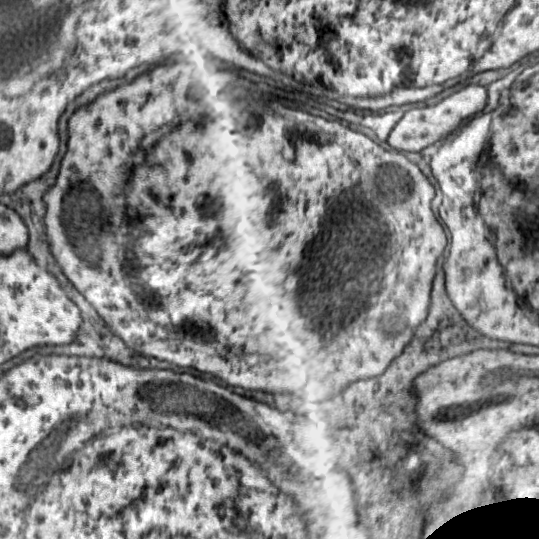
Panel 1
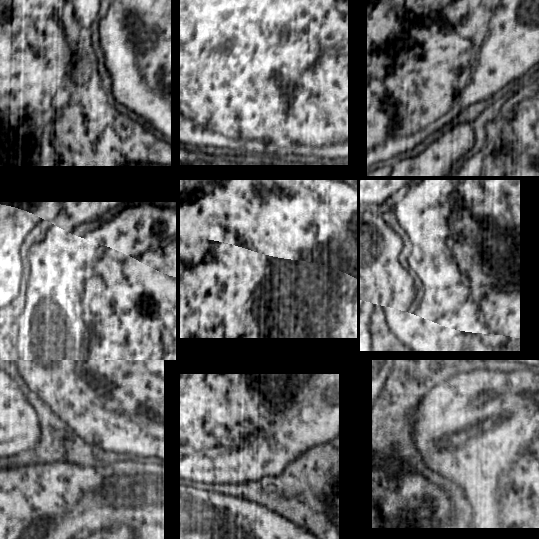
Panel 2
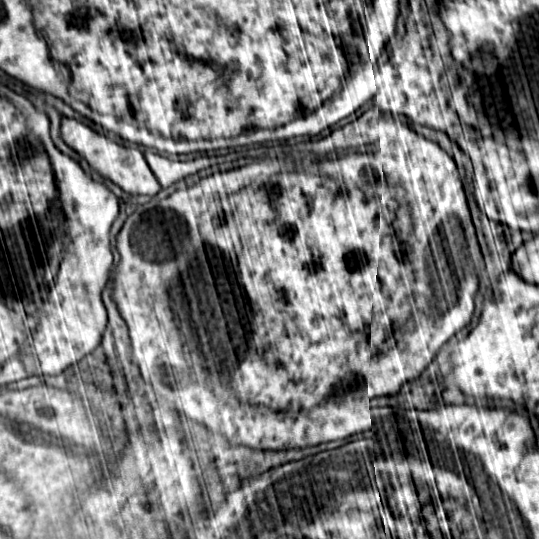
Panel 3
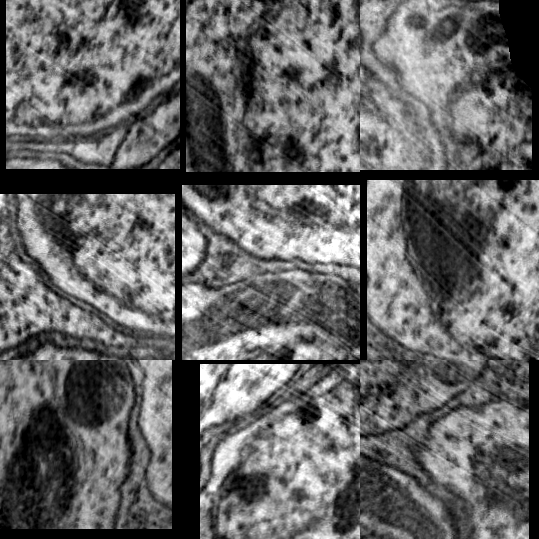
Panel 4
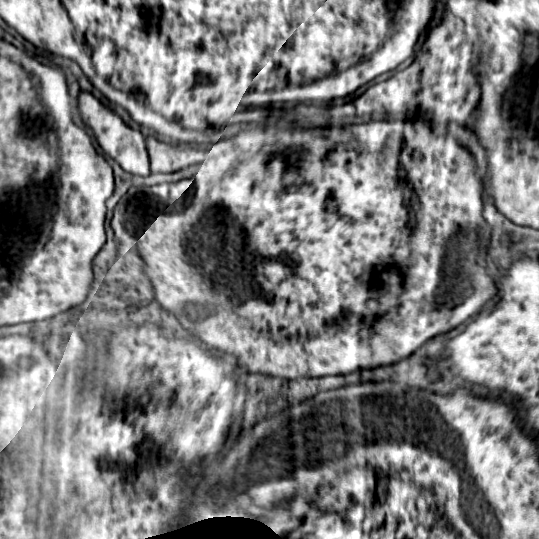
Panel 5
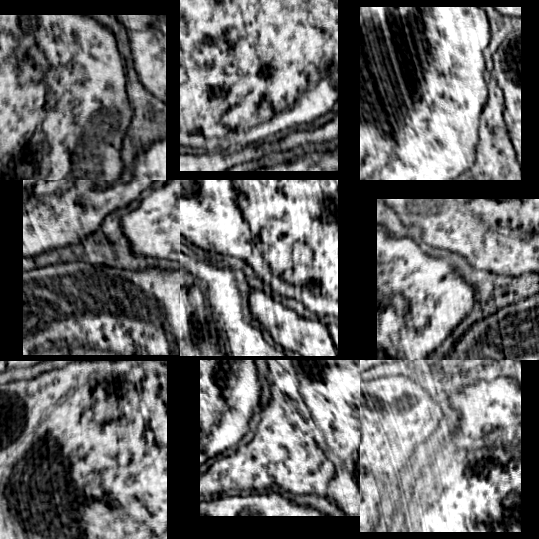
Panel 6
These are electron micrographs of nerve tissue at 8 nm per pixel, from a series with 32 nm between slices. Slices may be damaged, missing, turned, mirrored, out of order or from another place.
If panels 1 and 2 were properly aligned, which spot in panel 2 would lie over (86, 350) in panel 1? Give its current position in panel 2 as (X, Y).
(43, 455)

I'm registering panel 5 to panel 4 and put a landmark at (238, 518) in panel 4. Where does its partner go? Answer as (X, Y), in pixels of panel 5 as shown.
(40, 154)

